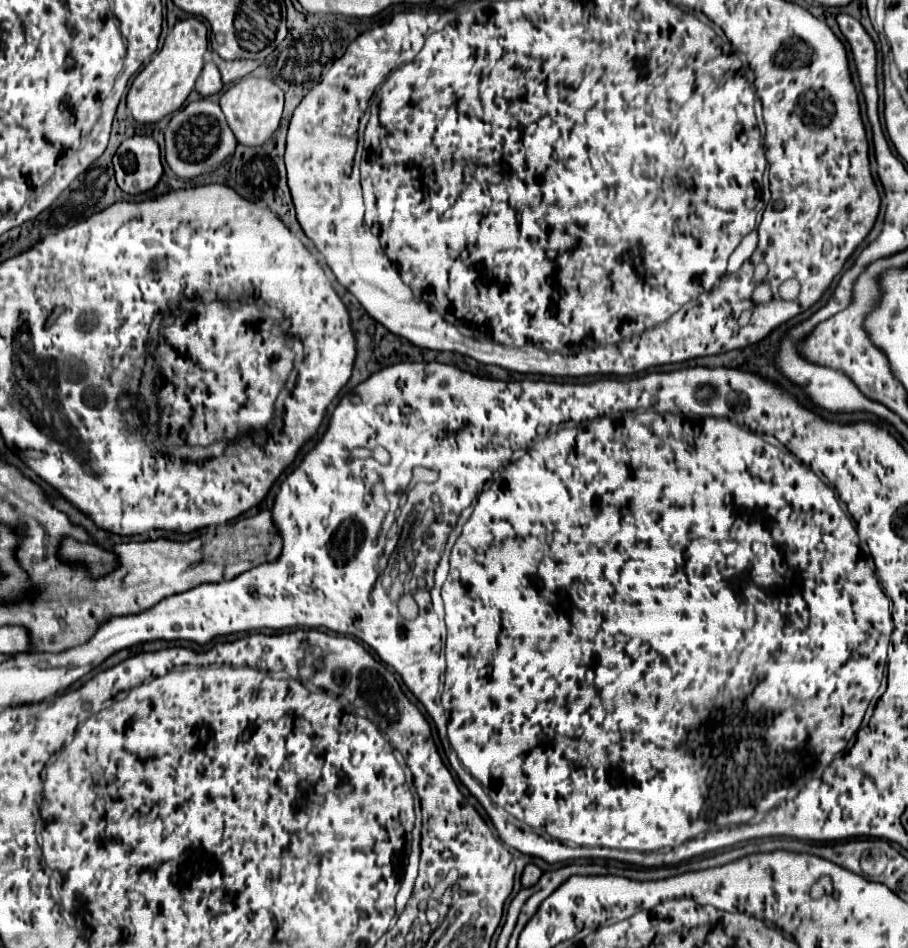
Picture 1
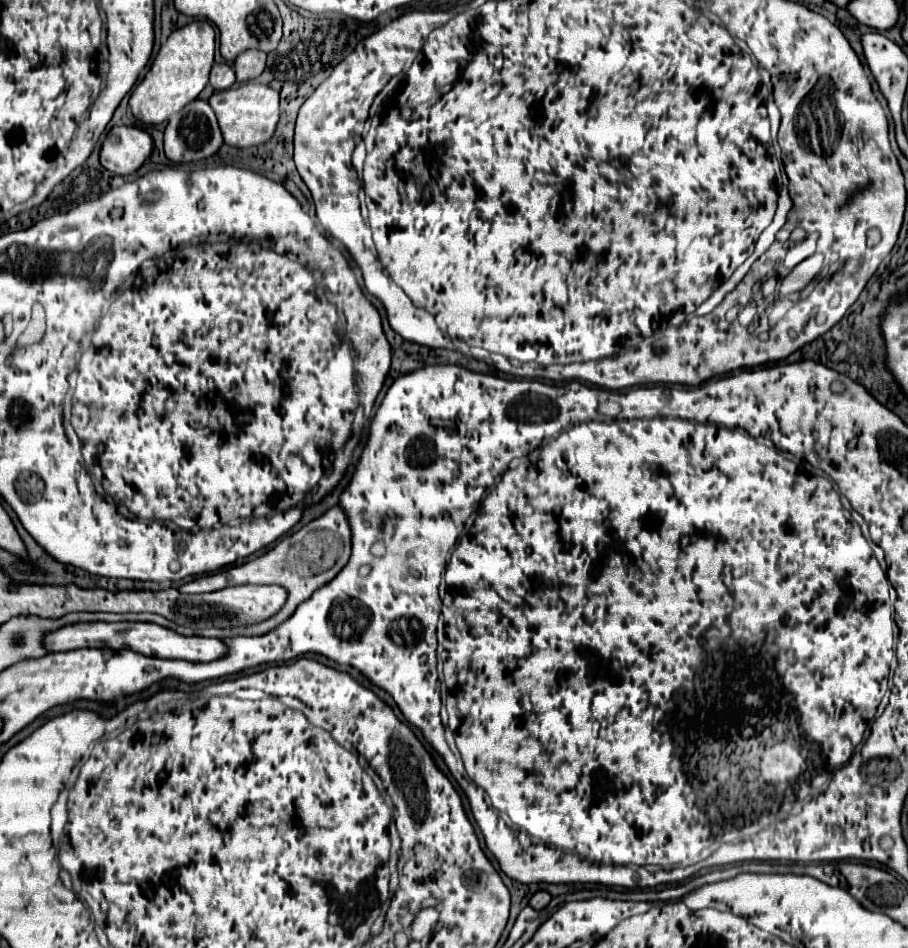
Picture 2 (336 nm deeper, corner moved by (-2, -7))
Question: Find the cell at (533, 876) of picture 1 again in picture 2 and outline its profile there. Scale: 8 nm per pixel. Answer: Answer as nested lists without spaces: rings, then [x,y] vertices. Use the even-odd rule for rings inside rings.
[[[537,891],[533,897],[531,897],[531,901],[529,901],[529,905],[533,907],[533,909],[537,909],[537,911],[541,911],[541,909],[545,909],[547,905],[549,905],[549,901],[551,901],[551,895],[547,893],[547,891]]]

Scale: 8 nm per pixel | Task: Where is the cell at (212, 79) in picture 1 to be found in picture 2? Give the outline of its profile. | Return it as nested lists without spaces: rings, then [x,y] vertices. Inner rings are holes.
[[[215,63],[213,69],[211,69],[211,79],[209,83],[217,89],[217,91],[223,91],[223,89],[229,89],[233,83],[235,83],[235,71],[229,63]]]

